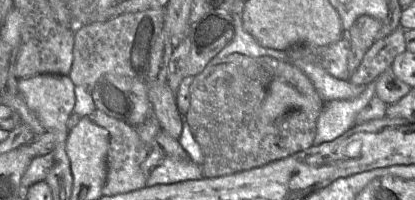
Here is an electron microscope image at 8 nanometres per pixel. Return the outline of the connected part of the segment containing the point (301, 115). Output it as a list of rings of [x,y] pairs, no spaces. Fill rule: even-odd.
[[[238,53],[228,55],[219,64],[208,64],[201,73],[195,75],[190,94],[190,107],[183,117],[202,150],[204,161],[201,169],[206,179],[260,168],[309,149],[315,139],[318,116],[325,104],[310,78],[290,61],[270,56],[249,57]],[[275,79],[292,85],[307,98],[307,102],[302,108],[286,113],[273,123],[262,125],[258,121],[259,109],[270,83]]]

